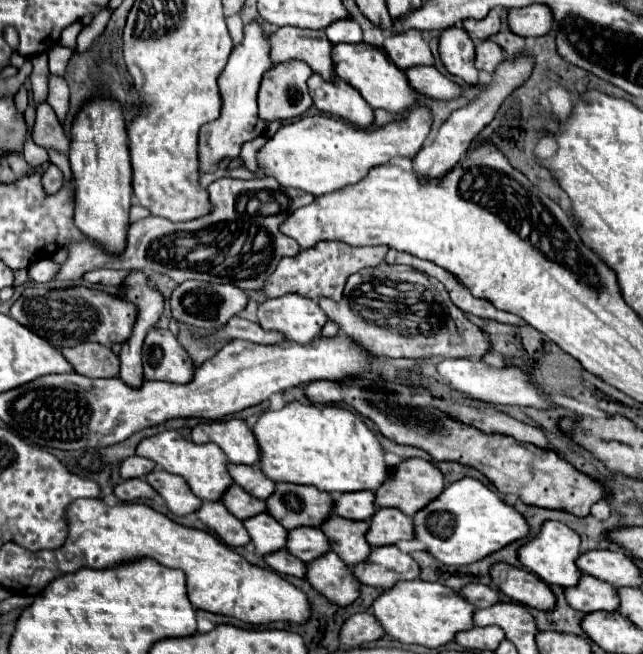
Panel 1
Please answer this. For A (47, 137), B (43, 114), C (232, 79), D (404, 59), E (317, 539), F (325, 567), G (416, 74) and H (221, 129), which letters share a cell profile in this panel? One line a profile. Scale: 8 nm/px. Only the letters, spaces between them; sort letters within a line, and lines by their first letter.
A B
C H
D
E
F
G

